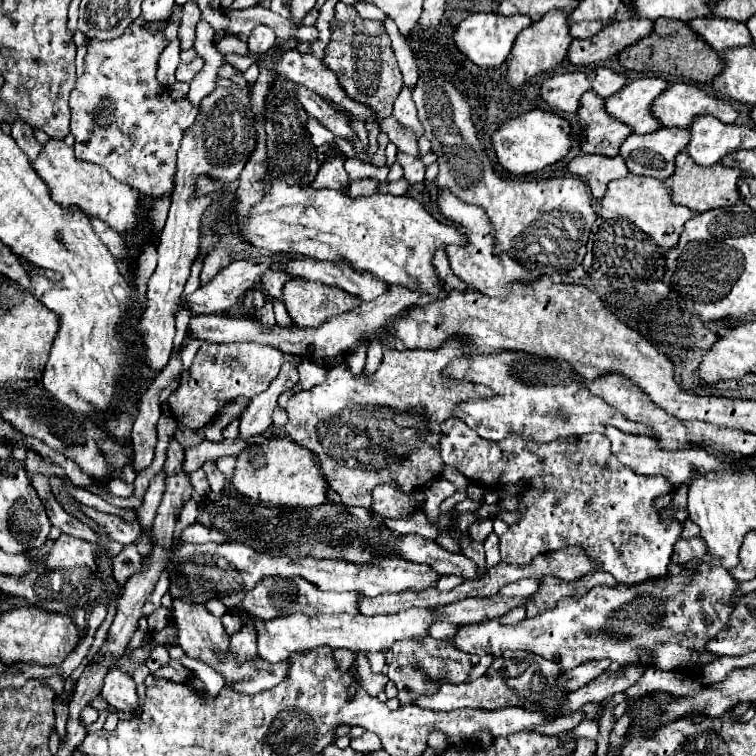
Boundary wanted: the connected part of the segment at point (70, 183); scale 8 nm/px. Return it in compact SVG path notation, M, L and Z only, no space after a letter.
M50 138L44 144L44 148L40 150L38 158L32 162L32 168L48 186L54 202L58 202L62 206L74 204L74 206L78 206L80 212L86 212L86 214L92 214L92 216L104 220L116 232L126 232L126 230L136 228L138 200L140 200L138 190L126 186L124 182L118 182L102 166L96 166L96 164L76 158L74 148L66 146L64 140Z

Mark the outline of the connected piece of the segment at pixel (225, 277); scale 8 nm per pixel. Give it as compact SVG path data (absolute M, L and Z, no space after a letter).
M244 258L228 264L208 284L200 286L194 294L180 298L180 306L188 306L192 314L222 314L232 308L238 298L252 290L254 282L262 278L266 270L266 258Z

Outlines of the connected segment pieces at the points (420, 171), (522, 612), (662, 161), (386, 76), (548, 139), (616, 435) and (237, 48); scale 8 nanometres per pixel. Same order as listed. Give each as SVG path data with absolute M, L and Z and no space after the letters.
M398 151L396 160L404 170L404 177L410 184L422 183L425 179L425 166L418 158Z
M525 606L515 607L510 610L508 613L503 615L499 620L502 624L514 625L523 620L526 617L526 608Z
M660 128L652 134L630 134L620 148L620 156L636 176L666 180L674 174L676 156L688 146L690 130Z
M338 2L334 8L334 18L330 20L330 32L332 34L324 50L322 64L338 76L338 82L342 82L340 86L344 88L346 96L372 108L374 114L378 114L378 120L388 118L392 114L394 100L402 90L402 74L396 66L396 58L390 48L390 38L384 30L384 24L362 20L352 6Z
M530 110L514 120L508 120L500 126L500 130L492 136L494 150L498 162L512 174L530 174L538 172L562 158L568 156L572 138L570 138L570 122L564 120L556 112L548 110Z
M606 426L604 434L610 440L612 454L626 468L630 468L636 474L646 474L646 476L660 474L666 480L670 480L674 486L684 484L686 480L690 480L692 478L692 468L700 468L700 470L714 470L714 468L718 468L718 458L712 458L710 454L706 454L702 450L694 450L694 448L690 448L690 450L676 450L676 452L660 450L658 442L654 442L652 438L648 438L648 436L636 436L636 434L622 434L614 426Z
M228 36L228 38L222 38L216 42L216 48L222 52L222 54L240 54L240 56L250 56L248 50L246 50L246 42L238 40L236 36Z

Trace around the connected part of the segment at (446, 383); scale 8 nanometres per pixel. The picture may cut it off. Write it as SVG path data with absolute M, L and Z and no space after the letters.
M450 340L446 342L446 346L442 346L442 350L436 352L408 348L402 352L386 350L378 370L372 376L366 376L366 404L362 404L362 400L352 402L352 372L348 364L332 366L328 368L326 380L322 384L314 386L312 390L300 390L288 400L288 424L282 428L270 428L270 438L288 436L296 444L312 450L320 458L330 488L342 498L342 504L348 508L360 506L372 510L372 490L390 480L396 480L402 492L422 488L430 480L438 478L444 470L439 445L440 424L450 418L450 406L454 406L454 402L464 402L466 398L486 398L486 394L490 394L486 386L482 388L472 382L454 382L450 378L442 378L440 372L442 368L446 368L446 362L462 356L464 348L464 342Z

